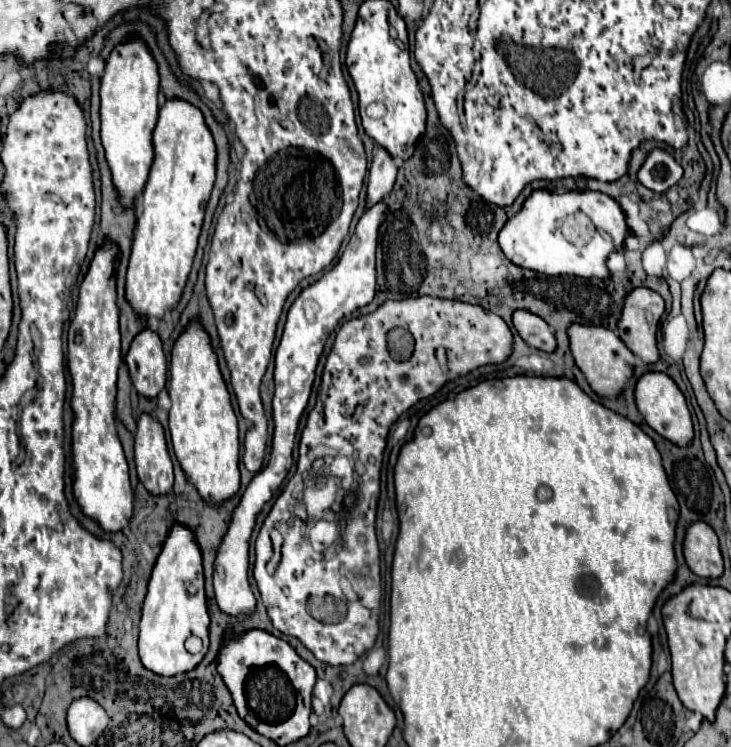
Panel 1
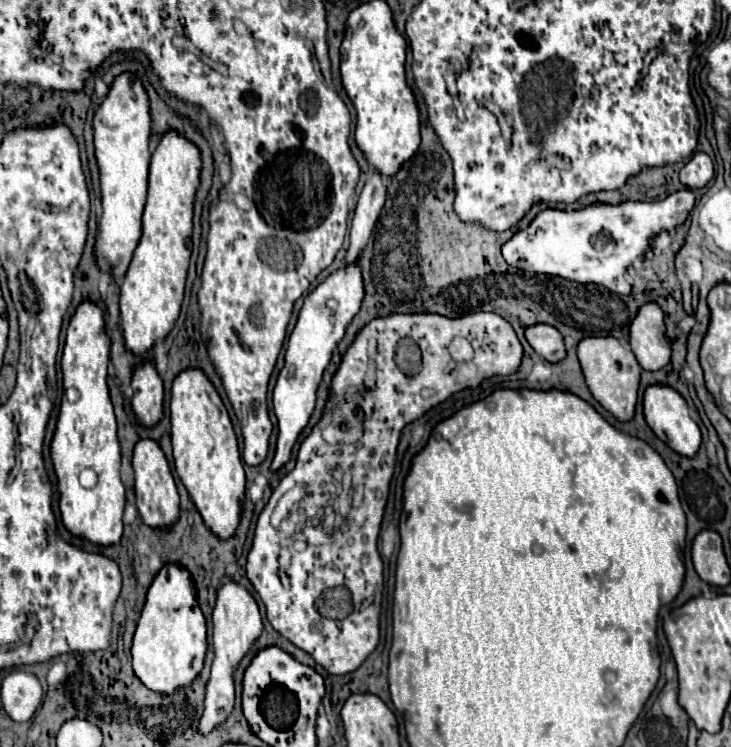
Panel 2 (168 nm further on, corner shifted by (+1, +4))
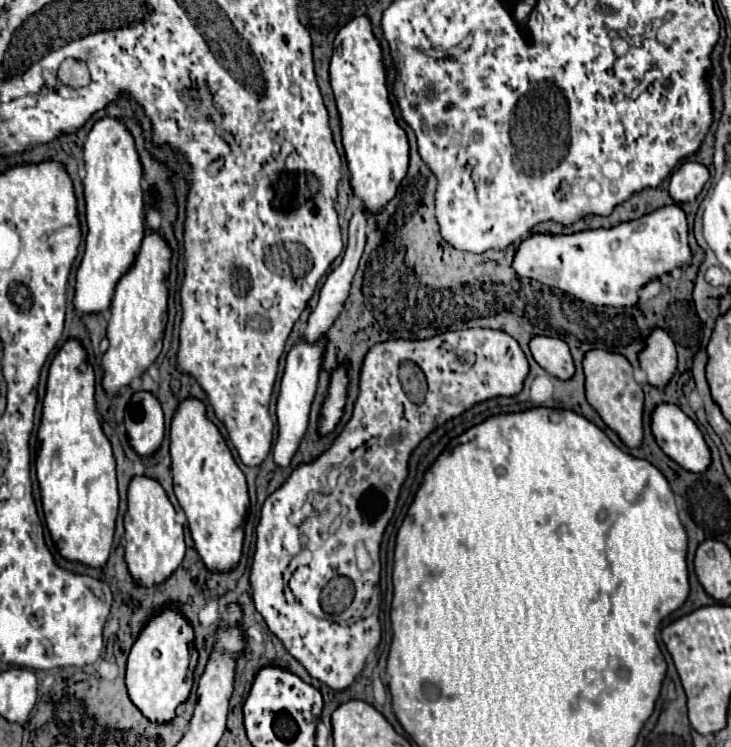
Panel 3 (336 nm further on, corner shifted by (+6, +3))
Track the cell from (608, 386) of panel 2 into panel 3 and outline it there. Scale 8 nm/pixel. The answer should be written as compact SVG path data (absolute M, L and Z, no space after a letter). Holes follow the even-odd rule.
M589 351L583 359L585 369L585 389L587 401L601 415L605 425L619 435L619 439L629 447L641 447L643 443L643 391L633 377L631 363L619 353Z

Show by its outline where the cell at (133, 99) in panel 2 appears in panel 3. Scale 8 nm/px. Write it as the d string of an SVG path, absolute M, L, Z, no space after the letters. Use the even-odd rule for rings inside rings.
M99 119L87 135L83 147L85 163L85 217L87 237L81 267L77 271L77 285L73 305L77 313L93 315L109 309L115 285L135 263L137 251L143 241L143 169L135 151L131 133L115 119Z

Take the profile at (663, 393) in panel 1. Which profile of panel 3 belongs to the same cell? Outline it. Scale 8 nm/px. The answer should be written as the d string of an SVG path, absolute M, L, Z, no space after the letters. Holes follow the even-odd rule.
M669 403L659 405L653 411L651 429L653 429L653 435L657 439L657 445L663 449L663 453L667 457L677 461L677 465L681 465L683 469L689 469L691 473L703 473L703 471L709 469L709 465L711 465L711 451L709 451L701 431L697 429L697 425L677 405L669 405Z

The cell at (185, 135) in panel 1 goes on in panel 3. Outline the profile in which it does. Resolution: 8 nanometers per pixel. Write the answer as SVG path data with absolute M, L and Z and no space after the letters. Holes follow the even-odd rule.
M151 233L143 239L143 245L139 249L139 255L133 263L133 267L121 277L121 281L117 283L113 301L111 301L111 319L107 323L107 339L109 339L109 349L103 353L103 389L109 395L119 395L121 389L129 387L129 383L135 377L141 377L147 367L157 359L157 355L161 353L161 341L163 341L163 333L165 333L165 323L167 323L167 293L169 293L169 285L167 285L167 273L169 273L169 259L171 259L171 249L169 245L163 241L163 237L159 233Z

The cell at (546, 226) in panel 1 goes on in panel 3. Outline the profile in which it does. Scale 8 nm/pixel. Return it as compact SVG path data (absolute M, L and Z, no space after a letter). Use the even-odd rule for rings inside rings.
M669 205L611 229L581 231L561 237L531 235L521 243L513 259L513 269L523 277L571 293L589 305L635 307L643 285L673 269L691 265L693 255L687 235L683 209L679 205Z

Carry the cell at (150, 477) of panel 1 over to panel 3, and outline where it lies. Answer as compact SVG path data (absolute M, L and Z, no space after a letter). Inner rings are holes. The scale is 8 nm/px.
M133 477L127 499L129 509L125 515L125 563L129 575L139 587L161 585L177 571L185 557L183 527L175 523L175 509L155 479Z

